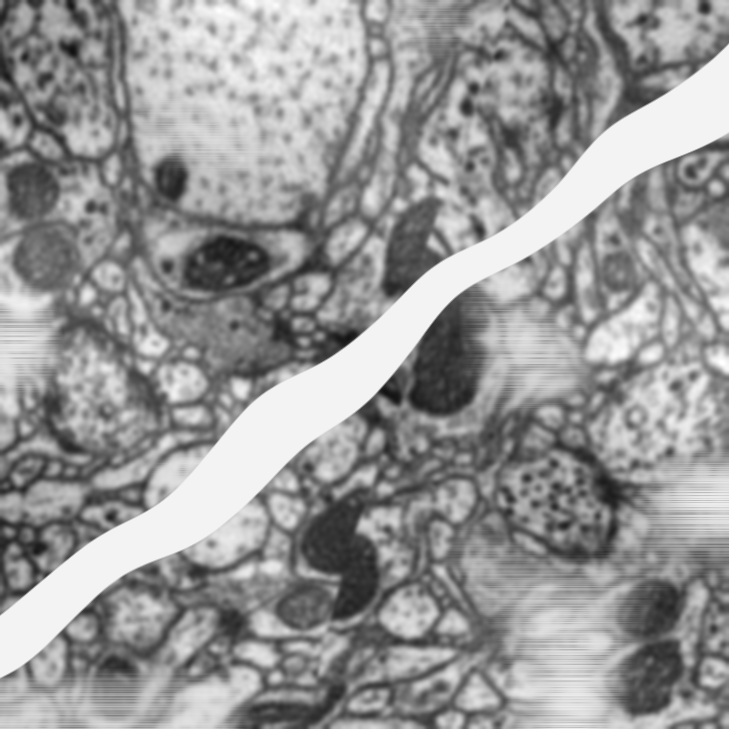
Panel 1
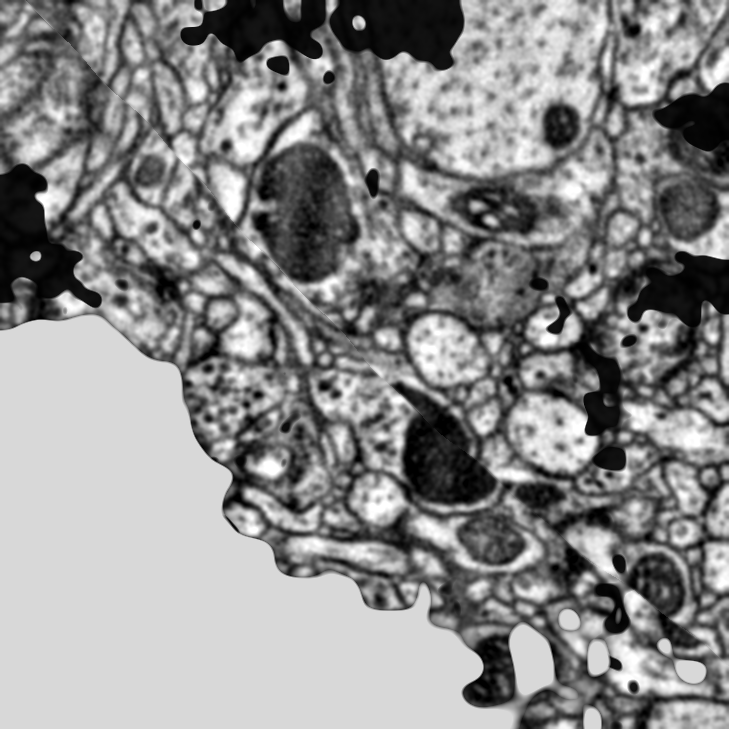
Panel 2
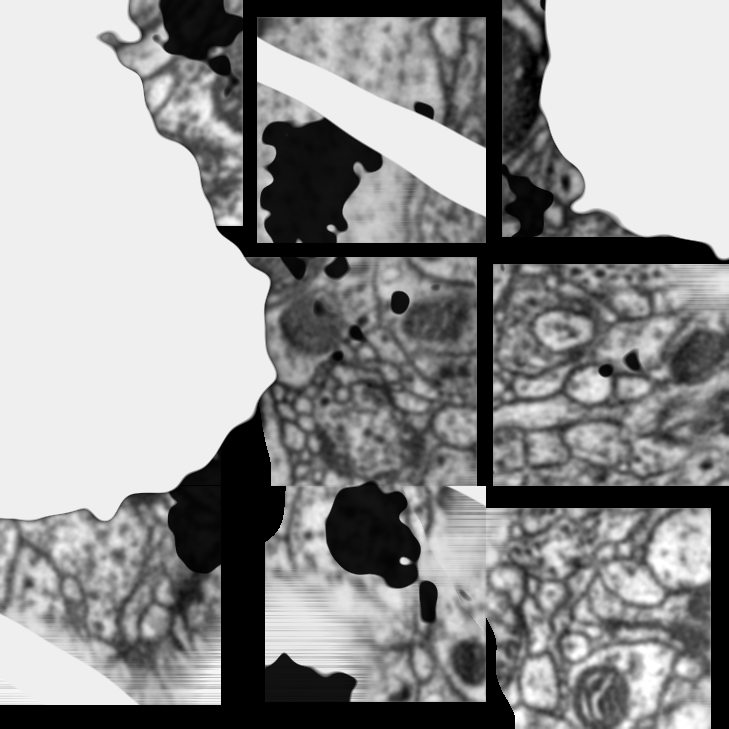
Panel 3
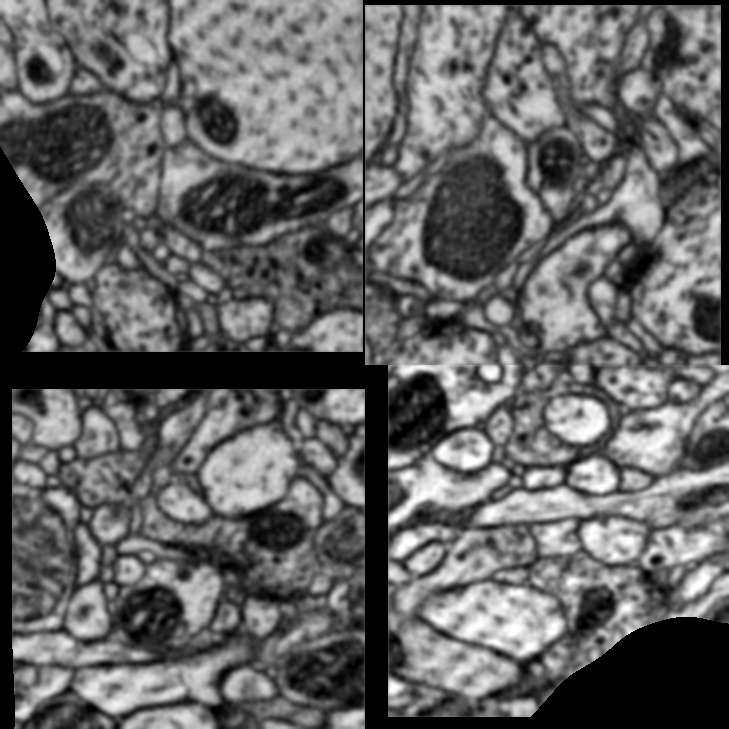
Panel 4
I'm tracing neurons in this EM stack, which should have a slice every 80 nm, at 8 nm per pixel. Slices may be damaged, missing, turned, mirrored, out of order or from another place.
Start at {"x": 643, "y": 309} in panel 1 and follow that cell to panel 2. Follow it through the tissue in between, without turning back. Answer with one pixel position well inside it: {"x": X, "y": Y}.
{"x": 169, "y": 246}

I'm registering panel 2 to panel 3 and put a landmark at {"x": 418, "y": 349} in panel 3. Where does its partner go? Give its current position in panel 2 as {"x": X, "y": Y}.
{"x": 580, "y": 243}

